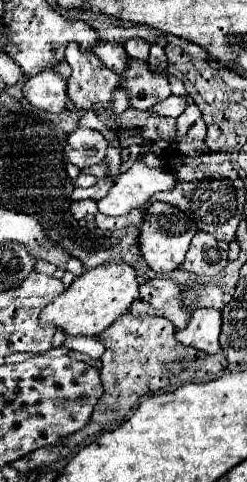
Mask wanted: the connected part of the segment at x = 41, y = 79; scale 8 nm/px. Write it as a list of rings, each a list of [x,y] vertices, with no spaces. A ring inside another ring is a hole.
[[[46,68],[36,76],[30,76],[24,82],[22,92],[32,106],[46,112],[62,112],[68,102],[66,80],[52,68]]]

